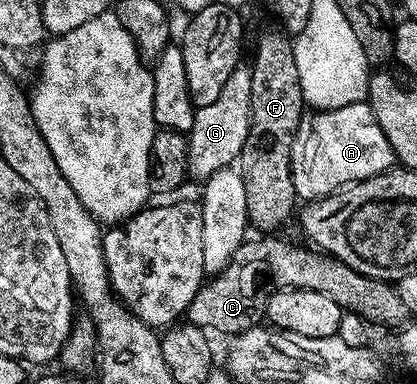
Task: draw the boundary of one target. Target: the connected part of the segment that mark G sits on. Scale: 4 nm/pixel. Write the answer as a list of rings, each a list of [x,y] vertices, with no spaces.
[[[240,66],[229,74],[221,95],[209,106],[196,108],[193,126],[185,134],[187,138],[187,174],[193,181],[205,182],[222,168],[232,167],[245,146],[245,138],[251,125],[251,69]]]

